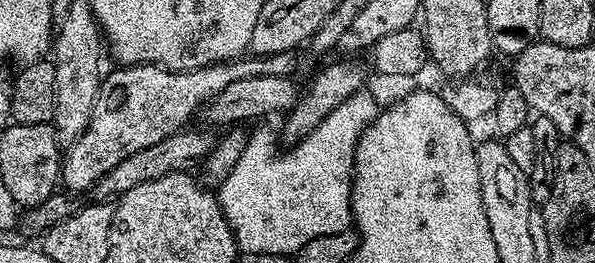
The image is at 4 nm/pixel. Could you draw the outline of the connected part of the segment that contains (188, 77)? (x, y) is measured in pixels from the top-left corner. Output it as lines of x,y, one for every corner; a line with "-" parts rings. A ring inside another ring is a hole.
281,52
271,56
251,55
187,72
175,72
156,64
131,64
115,67
115,72
107,71
84,134
65,151
60,173
61,187
70,194
89,193
94,183
120,166
124,158
139,150
148,150
148,146
156,146
156,142
174,132
183,131
191,123
189,120
197,117
206,103
232,82
257,76
290,76
294,58
294,52

